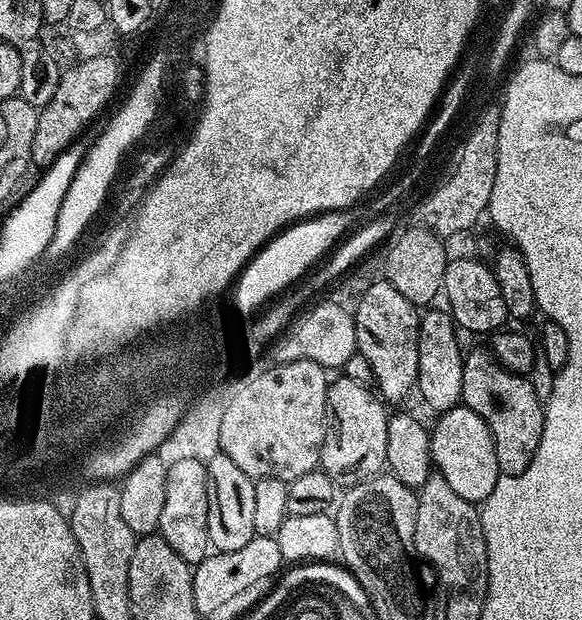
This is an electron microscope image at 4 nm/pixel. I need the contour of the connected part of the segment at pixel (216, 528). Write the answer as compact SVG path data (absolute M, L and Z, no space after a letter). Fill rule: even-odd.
M218 452L205 462L205 471L209 477L207 496L207 528L209 544L217 552L235 552L235 548L243 548L255 536L255 488L254 479L243 472L231 460L231 456Z

